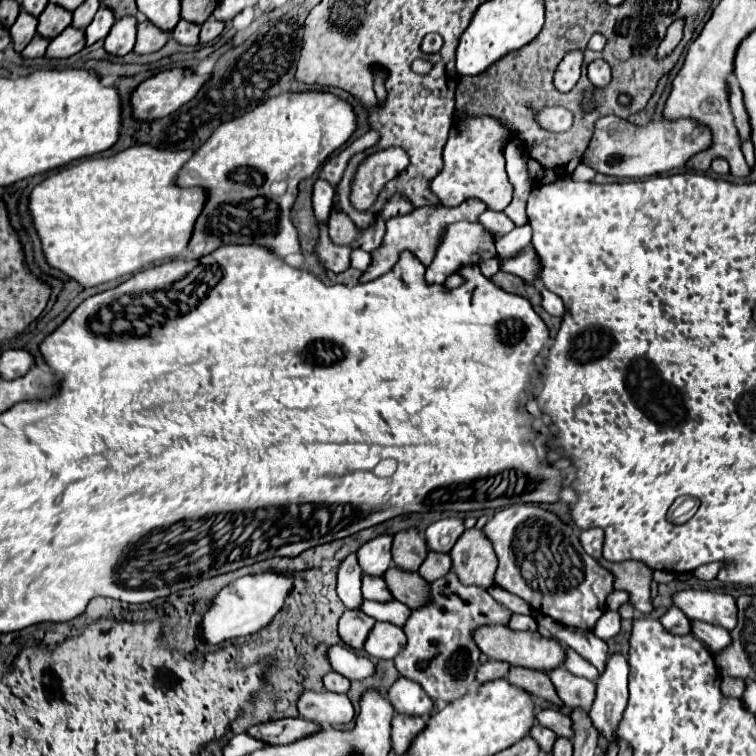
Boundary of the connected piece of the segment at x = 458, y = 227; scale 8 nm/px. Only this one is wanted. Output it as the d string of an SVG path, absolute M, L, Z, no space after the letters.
M457 222L445 232L441 250L437 250L427 268L427 284L443 284L449 274L455 274L463 264L479 264L496 255L492 235L479 222Z

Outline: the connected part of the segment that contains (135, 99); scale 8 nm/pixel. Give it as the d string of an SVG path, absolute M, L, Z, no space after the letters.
M171 68L159 72L137 86L131 96L133 116L139 120L157 120L179 110L195 98L209 76L199 76L189 68Z

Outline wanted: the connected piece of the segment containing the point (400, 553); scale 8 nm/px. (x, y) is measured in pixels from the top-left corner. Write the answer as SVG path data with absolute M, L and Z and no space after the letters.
M405 530L393 536L393 566L417 572L427 558L425 538L417 530Z

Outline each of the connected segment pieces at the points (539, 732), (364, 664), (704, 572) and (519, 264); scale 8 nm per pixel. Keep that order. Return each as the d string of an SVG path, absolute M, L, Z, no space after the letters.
M535 724L535 726L531 728L531 738L539 744L541 752L545 752L545 754L551 752L551 748L553 748L553 744L555 744L555 740L557 740L557 736L555 736L553 730L549 730L549 728L545 728L545 726L539 726L539 724Z
M333 646L327 656L333 670L349 680L365 680L375 674L375 664L365 656L357 656L357 652L347 646Z
M707 564L707 566L699 566L693 574L699 578L699 580L713 580L719 572L721 564Z
M523 248L521 252L517 252L515 256L509 258L501 258L501 270L519 276L521 280L525 280L525 284L533 286L535 280L541 274L541 262L537 260L537 252L535 248Z

